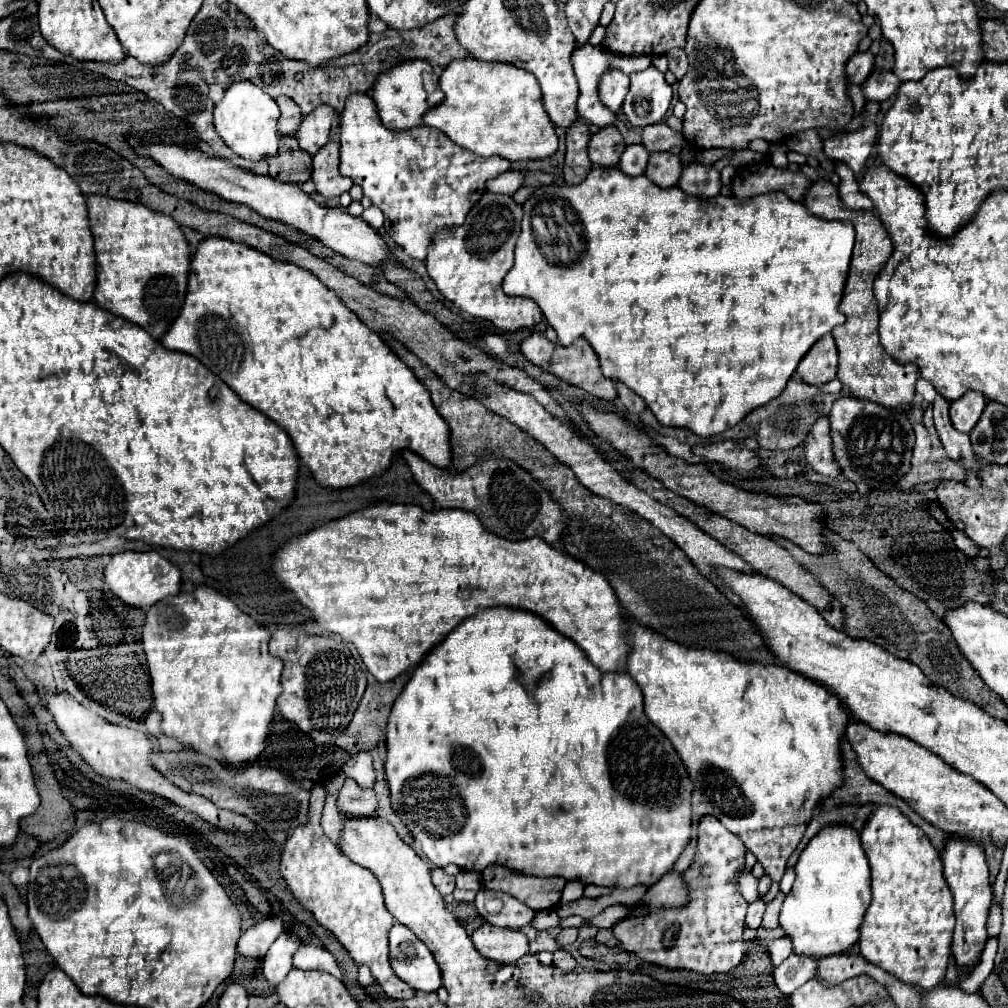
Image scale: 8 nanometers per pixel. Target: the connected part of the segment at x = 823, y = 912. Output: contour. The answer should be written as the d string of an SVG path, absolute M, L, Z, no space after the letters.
M847 826L823 828L823 832L819 832L819 836L813 836L807 848L799 854L795 874L795 884L787 894L779 916L779 924L785 936L789 936L793 942L793 952L817 960L849 952L859 942L859 924L863 924L863 912L867 912L867 904L871 904L871 874L867 858L863 856L863 848L859 844L859 834Z

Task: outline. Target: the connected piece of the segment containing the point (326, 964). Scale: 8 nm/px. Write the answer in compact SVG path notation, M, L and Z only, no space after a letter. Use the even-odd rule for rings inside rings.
M301 944L301 950L293 956L293 966L303 970L325 970L343 982L343 972L339 970L333 954L315 944Z

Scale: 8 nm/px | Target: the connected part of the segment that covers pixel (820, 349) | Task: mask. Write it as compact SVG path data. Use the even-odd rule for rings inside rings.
M831 334L823 336L797 366L797 376L813 386L823 386L837 376L837 346Z

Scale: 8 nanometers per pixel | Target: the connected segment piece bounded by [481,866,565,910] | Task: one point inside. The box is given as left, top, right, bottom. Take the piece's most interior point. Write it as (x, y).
(540, 893)

